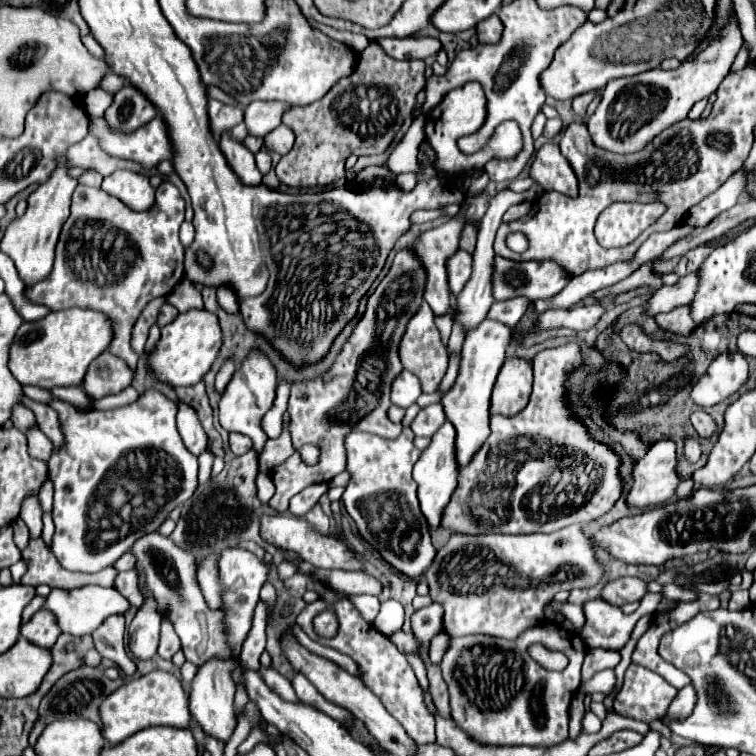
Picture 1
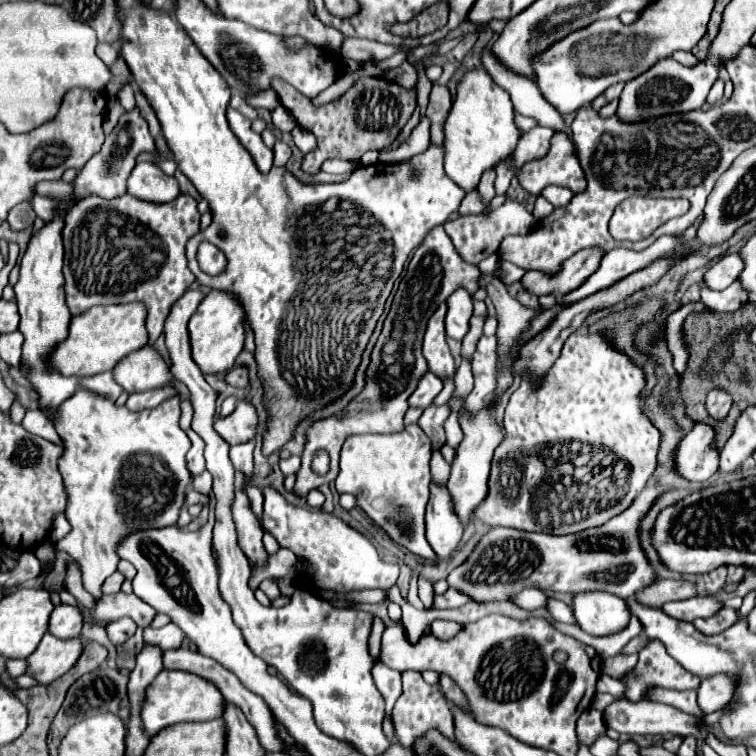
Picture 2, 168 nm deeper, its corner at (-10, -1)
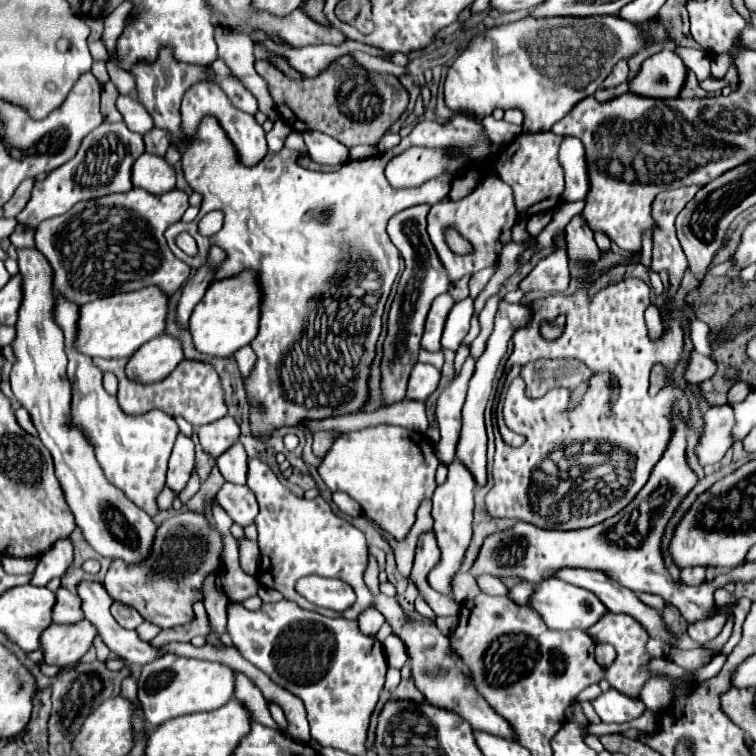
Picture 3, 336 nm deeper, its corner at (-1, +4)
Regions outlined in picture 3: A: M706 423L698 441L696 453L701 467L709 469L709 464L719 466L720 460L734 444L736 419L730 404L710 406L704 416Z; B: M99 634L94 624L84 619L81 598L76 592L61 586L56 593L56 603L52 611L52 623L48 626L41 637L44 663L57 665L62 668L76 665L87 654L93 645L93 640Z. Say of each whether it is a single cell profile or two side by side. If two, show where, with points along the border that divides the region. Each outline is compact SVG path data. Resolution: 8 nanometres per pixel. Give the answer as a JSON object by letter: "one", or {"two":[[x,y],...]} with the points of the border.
{"A":"one","B":{"two":[[83,619],[72,623],[52,623]]}}

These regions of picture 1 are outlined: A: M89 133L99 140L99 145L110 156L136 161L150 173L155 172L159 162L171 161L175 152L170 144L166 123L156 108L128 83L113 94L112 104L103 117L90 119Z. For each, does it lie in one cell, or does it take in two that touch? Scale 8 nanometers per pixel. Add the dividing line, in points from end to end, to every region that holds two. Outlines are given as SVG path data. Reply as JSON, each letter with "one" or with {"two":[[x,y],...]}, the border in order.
{"A":{"two":[[157,113],[144,125],[129,133],[114,130],[102,117]]}}

